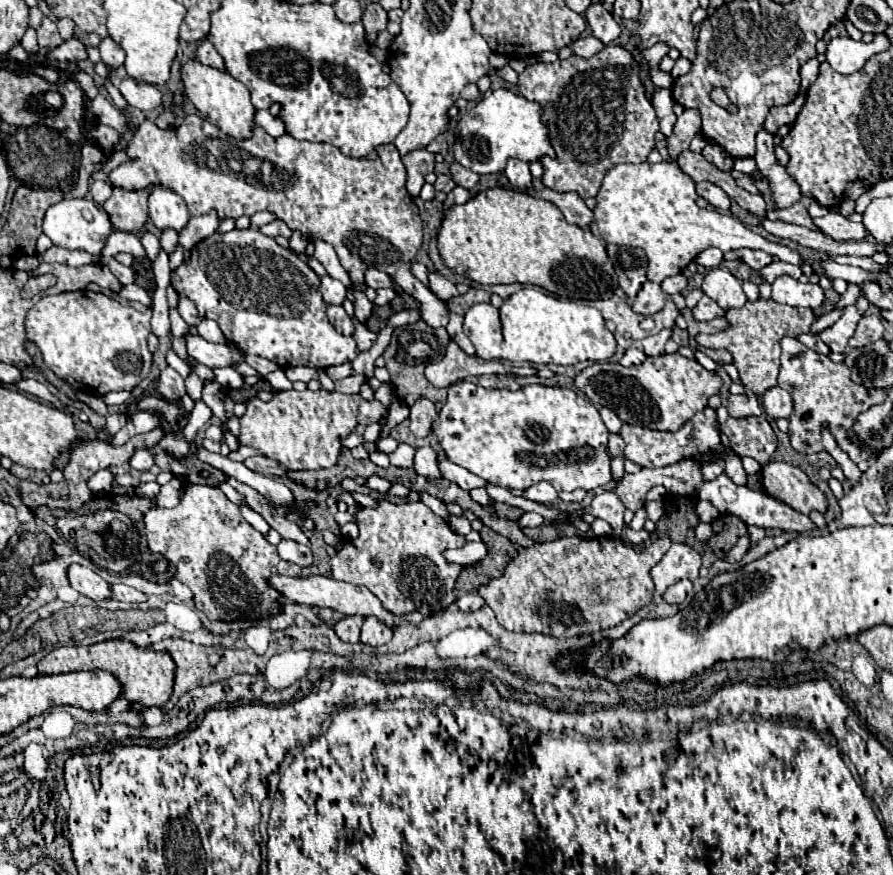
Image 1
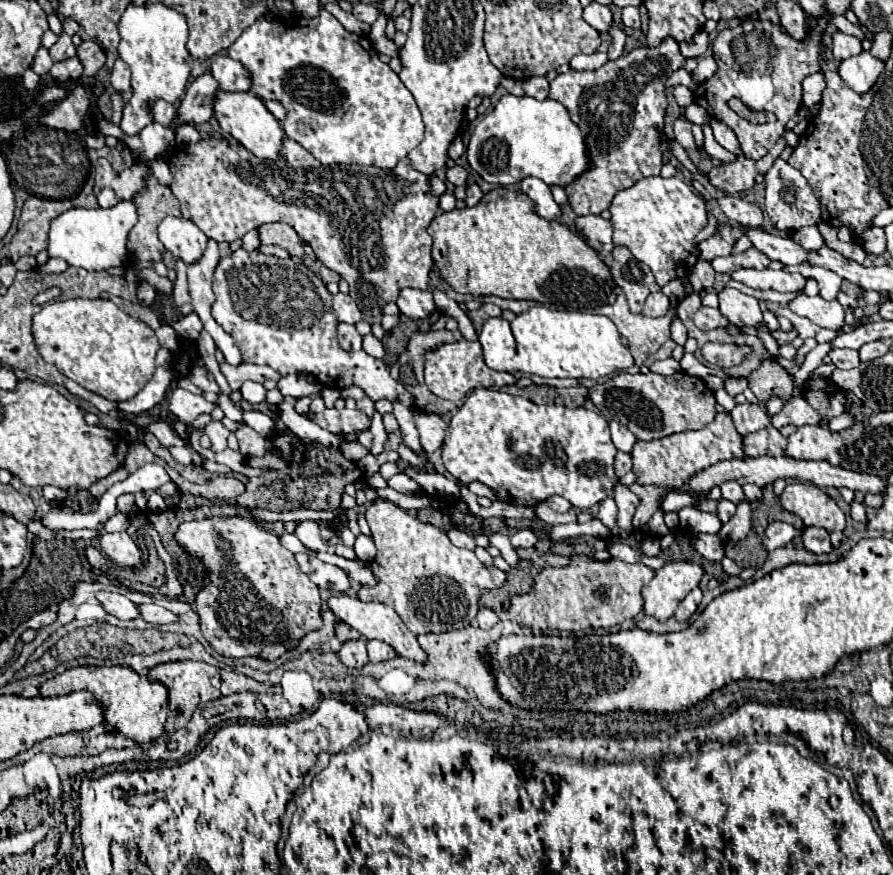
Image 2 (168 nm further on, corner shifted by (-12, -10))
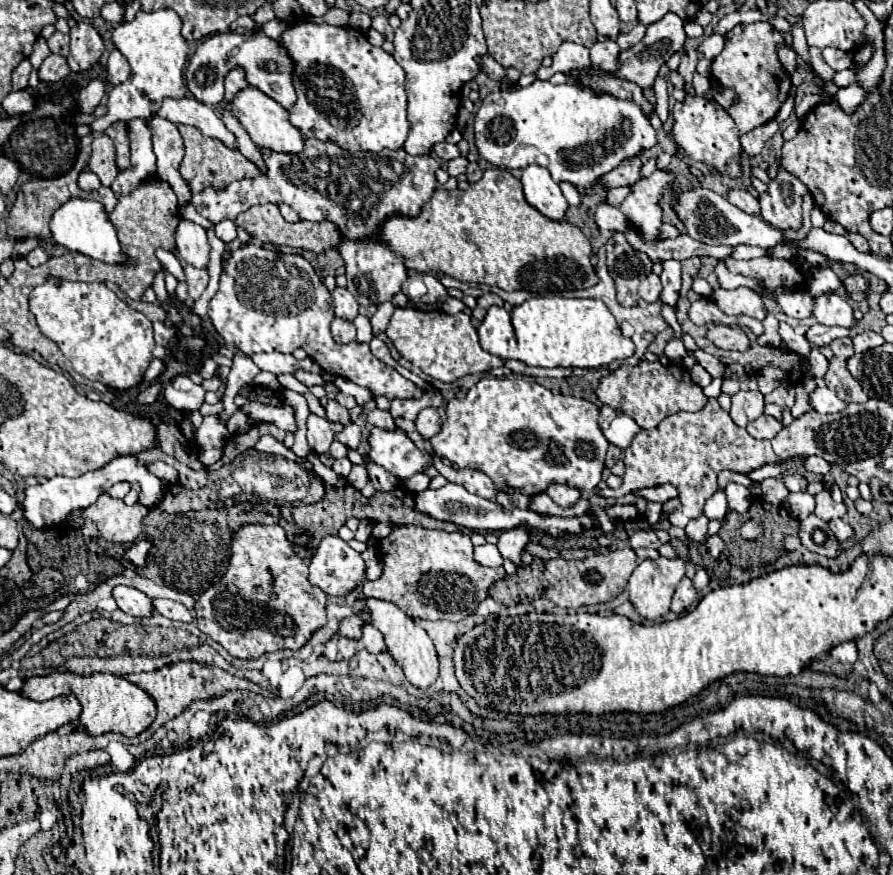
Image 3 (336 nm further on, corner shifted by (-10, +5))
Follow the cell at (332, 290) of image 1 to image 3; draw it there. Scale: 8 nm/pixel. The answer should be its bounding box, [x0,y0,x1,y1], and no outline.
[333,287,359,321]

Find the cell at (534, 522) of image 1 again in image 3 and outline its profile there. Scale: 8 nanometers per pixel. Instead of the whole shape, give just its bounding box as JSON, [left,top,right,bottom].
[497,527,529,567]

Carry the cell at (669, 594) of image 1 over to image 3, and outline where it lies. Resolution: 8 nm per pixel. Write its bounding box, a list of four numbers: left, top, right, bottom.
[671,577,697,615]

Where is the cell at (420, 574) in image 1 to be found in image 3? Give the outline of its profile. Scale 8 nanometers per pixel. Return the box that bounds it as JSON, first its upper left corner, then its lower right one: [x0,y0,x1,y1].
[365,525,505,621]

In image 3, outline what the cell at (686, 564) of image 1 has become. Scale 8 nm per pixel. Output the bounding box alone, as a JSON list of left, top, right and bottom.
[629,559,685,621]

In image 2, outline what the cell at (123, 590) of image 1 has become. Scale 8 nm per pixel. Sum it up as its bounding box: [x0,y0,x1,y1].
[139,604,177,624]

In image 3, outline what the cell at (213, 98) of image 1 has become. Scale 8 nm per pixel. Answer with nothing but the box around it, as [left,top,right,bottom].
[231,87,303,153]

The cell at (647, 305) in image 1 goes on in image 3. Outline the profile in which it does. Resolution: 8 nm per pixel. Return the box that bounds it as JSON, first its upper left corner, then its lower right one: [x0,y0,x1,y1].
[639,273,661,303]

